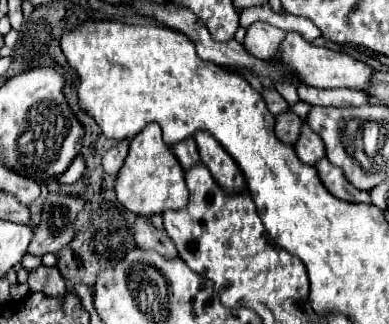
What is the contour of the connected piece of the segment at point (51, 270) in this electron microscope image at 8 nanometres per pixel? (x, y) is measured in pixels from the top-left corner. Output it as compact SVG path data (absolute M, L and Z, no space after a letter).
M39 266L31 270L27 284L31 292L43 292L47 296L63 296L67 292L65 278L55 266Z

